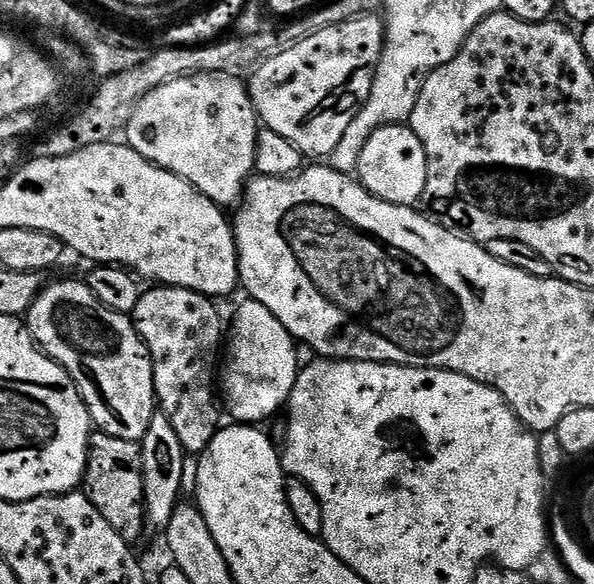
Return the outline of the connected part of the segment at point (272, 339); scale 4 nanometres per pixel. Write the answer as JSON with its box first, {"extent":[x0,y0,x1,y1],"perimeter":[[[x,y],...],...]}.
{"extent":[221,299,300,426],"perimeter":[[[246,299],[238,308],[227,336],[221,370],[221,392],[226,413],[236,423],[257,426],[288,403],[300,368],[297,365],[296,341],[267,306]]]}

